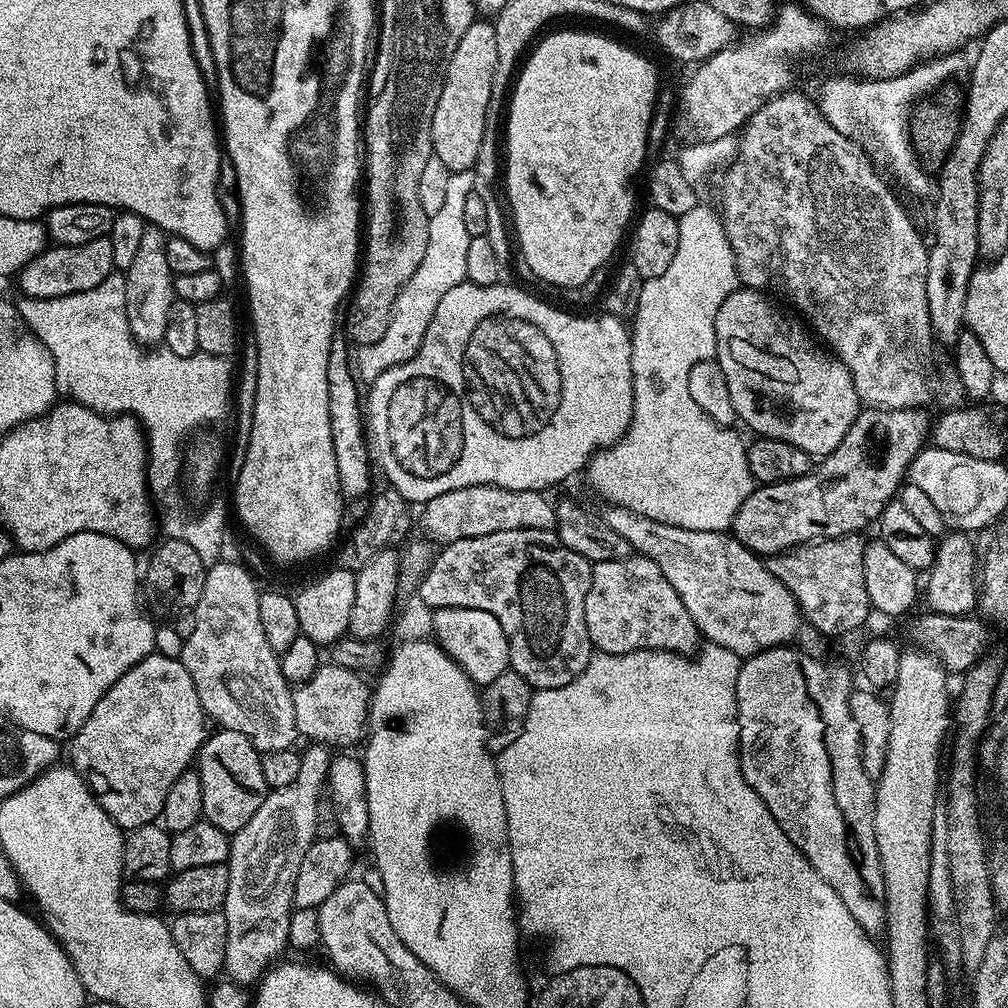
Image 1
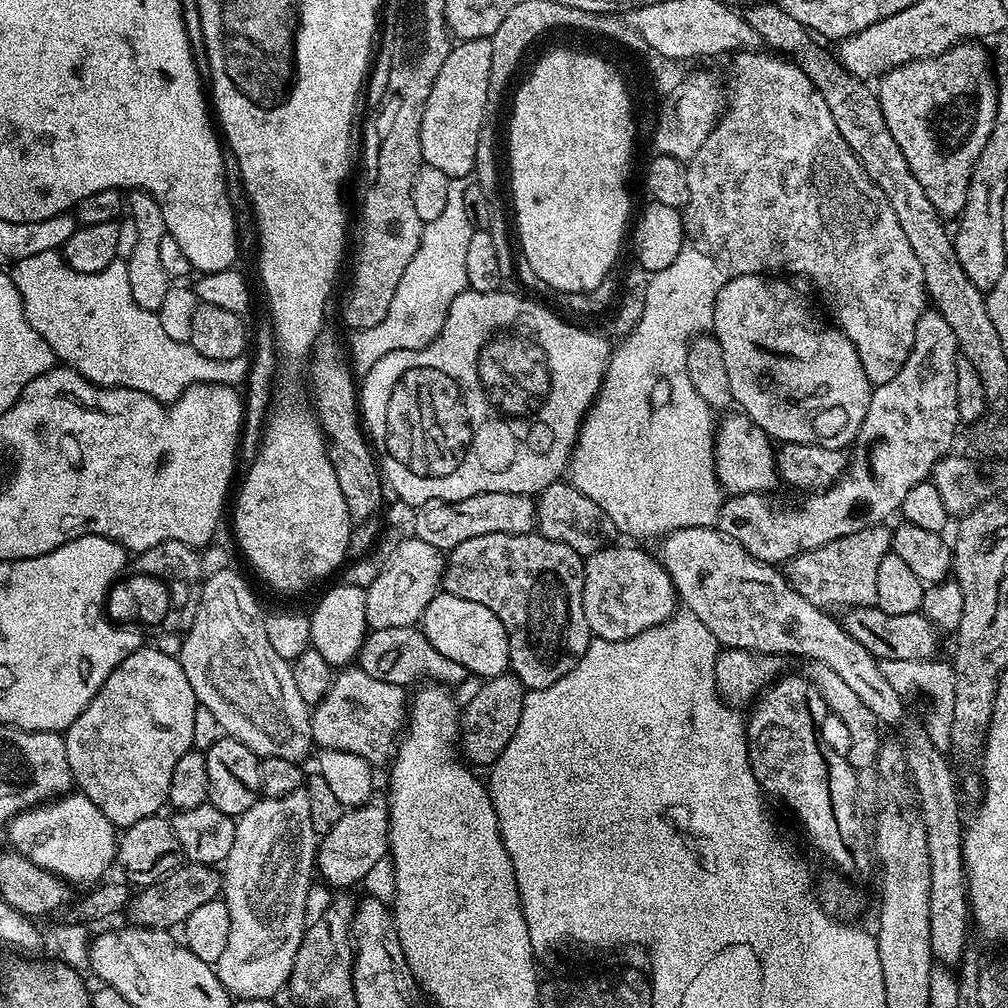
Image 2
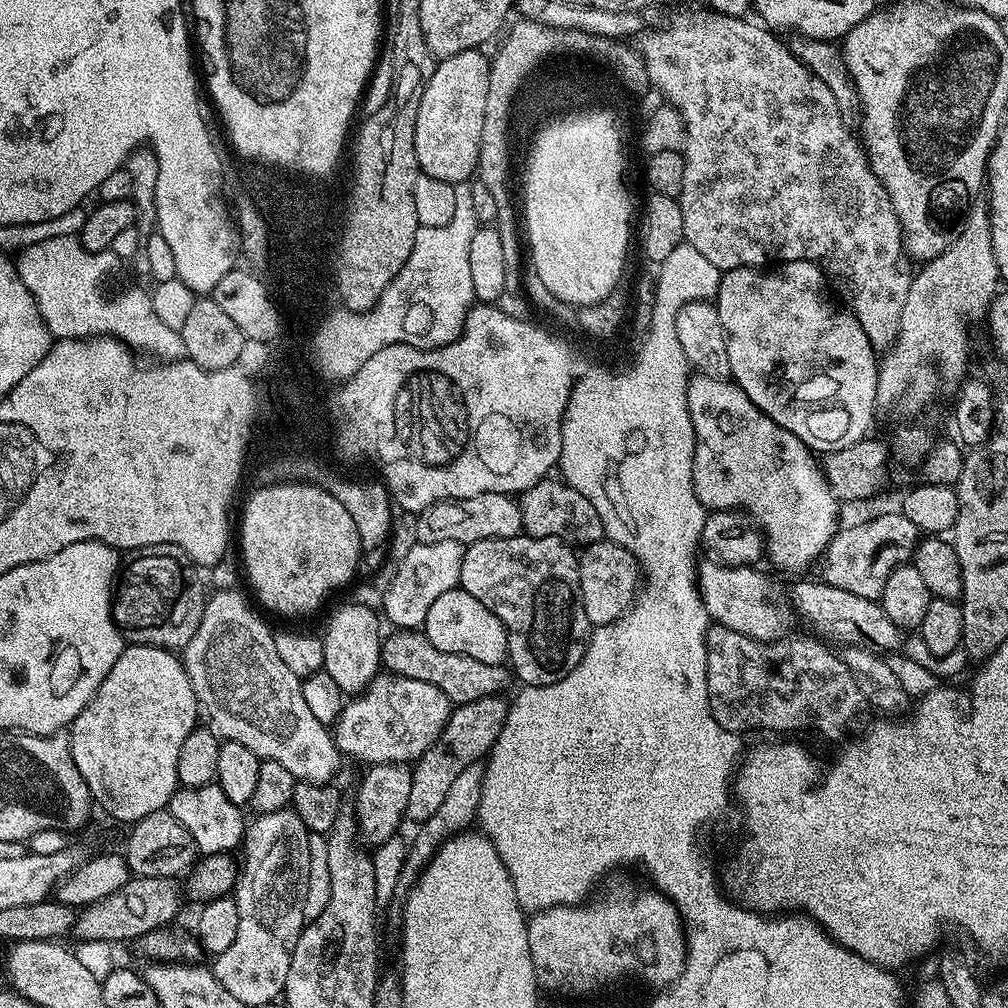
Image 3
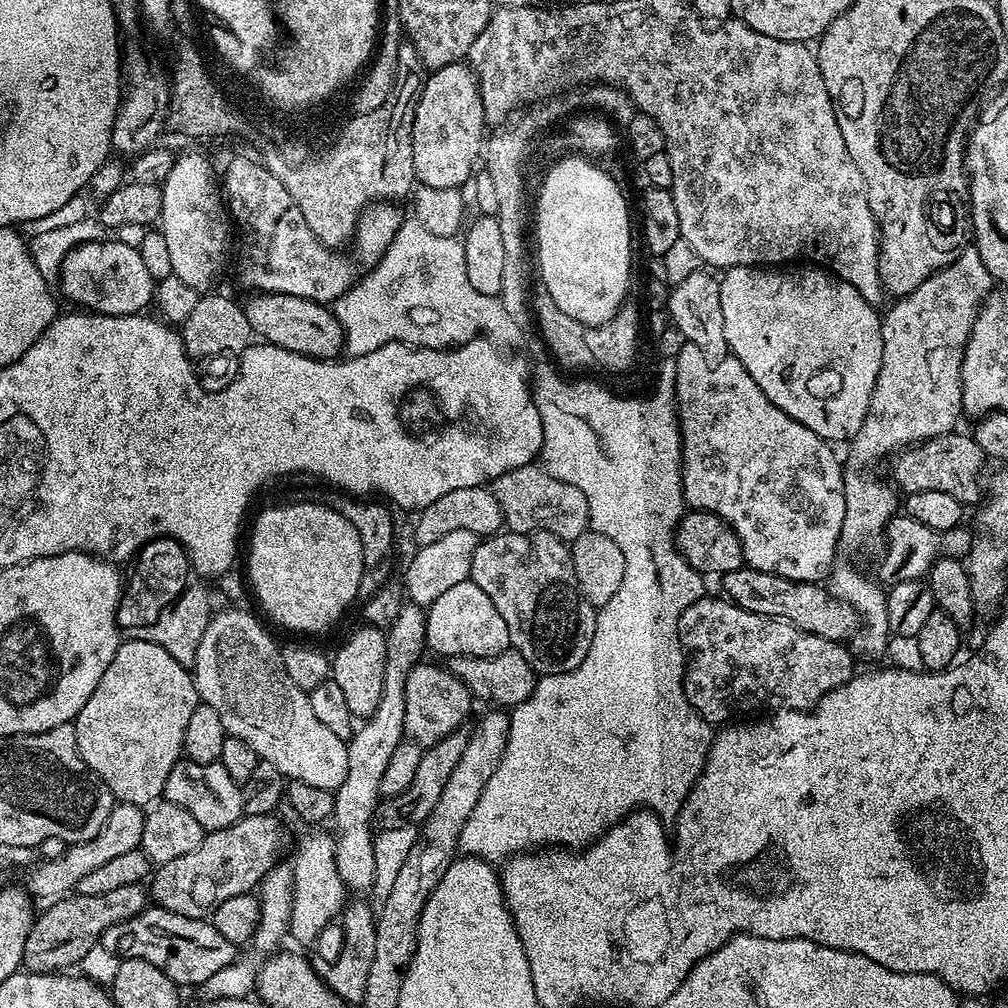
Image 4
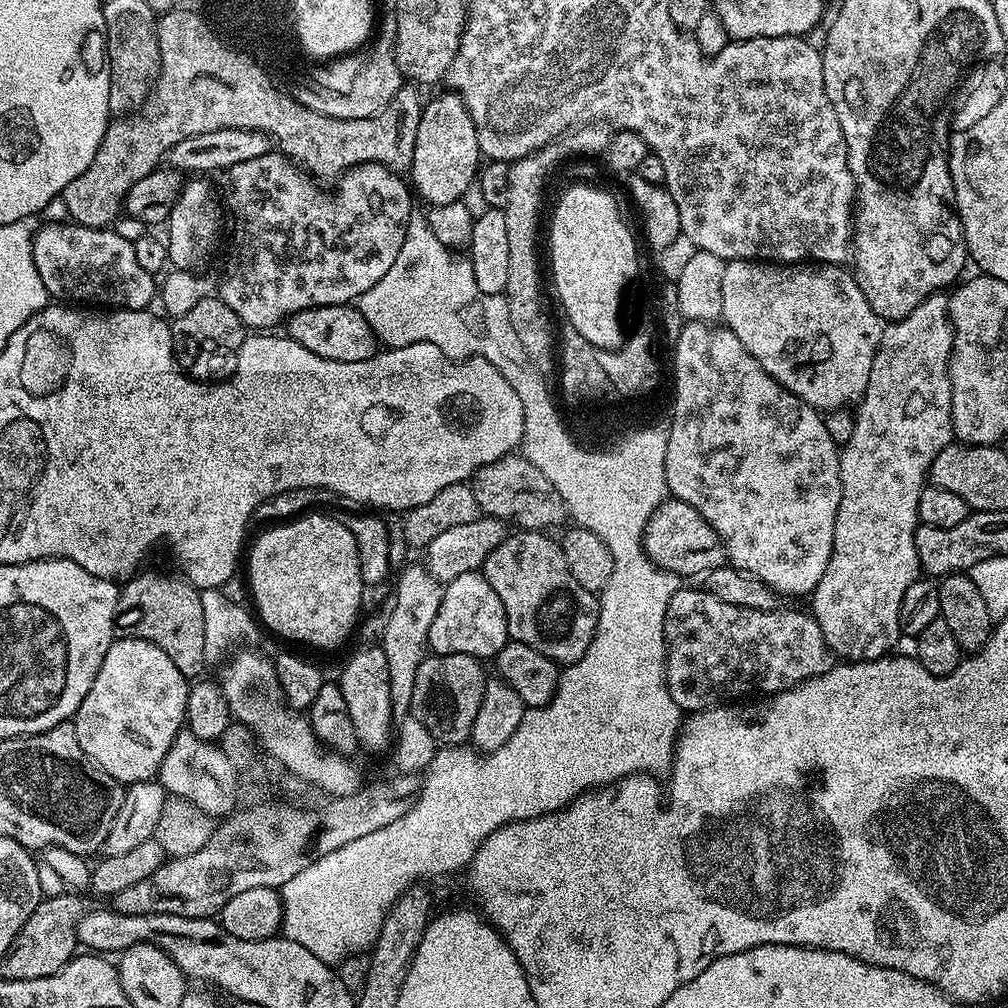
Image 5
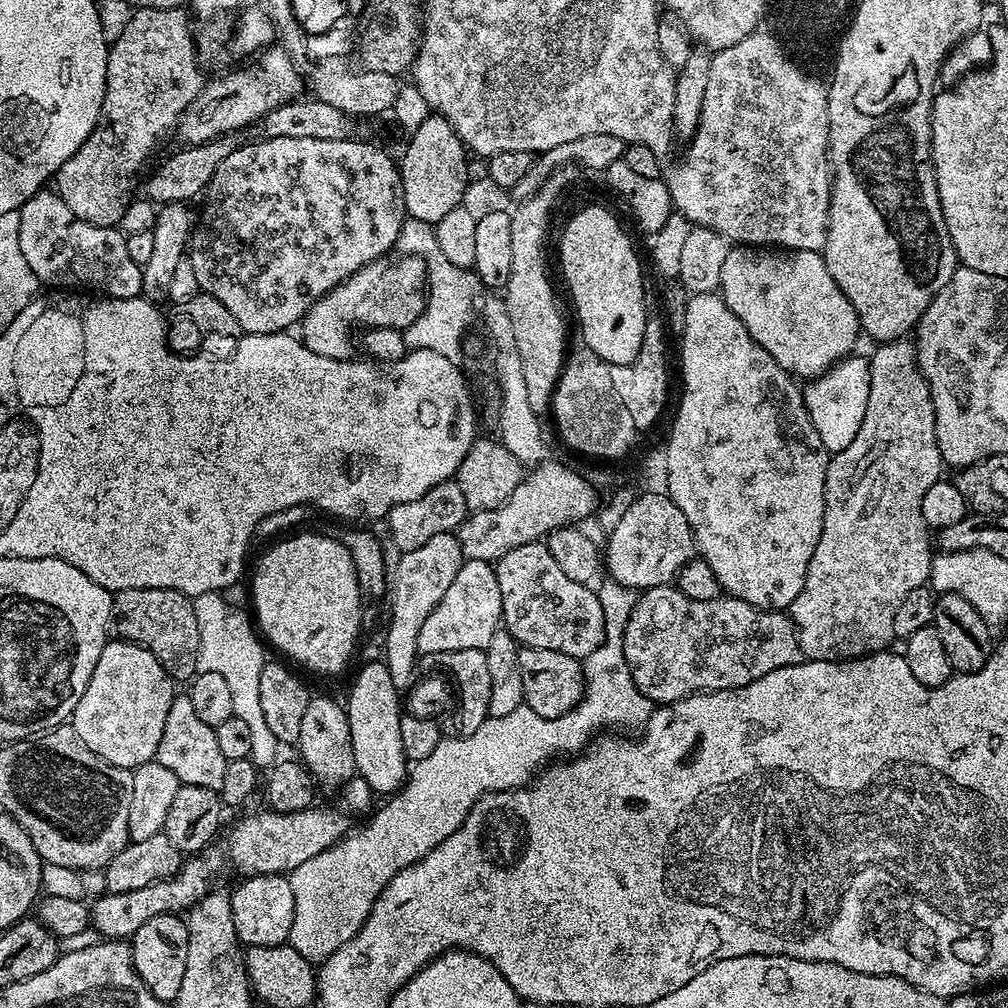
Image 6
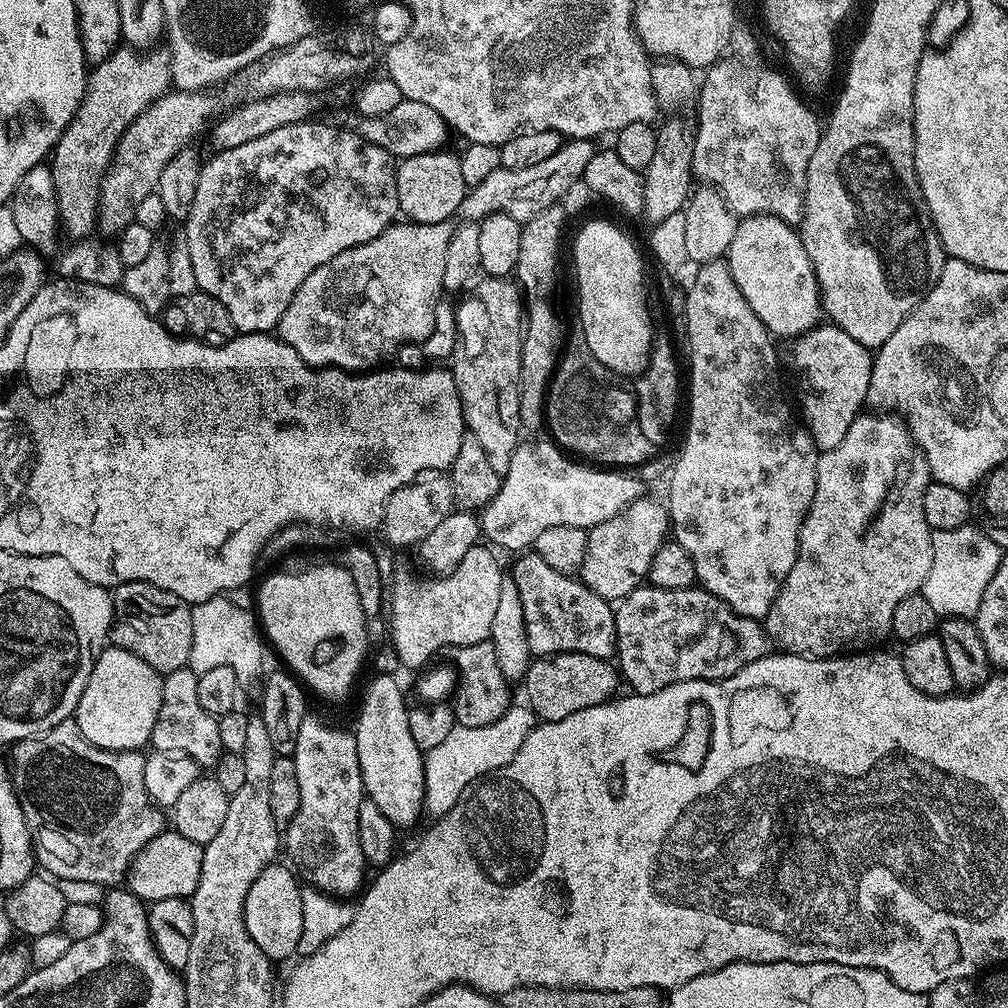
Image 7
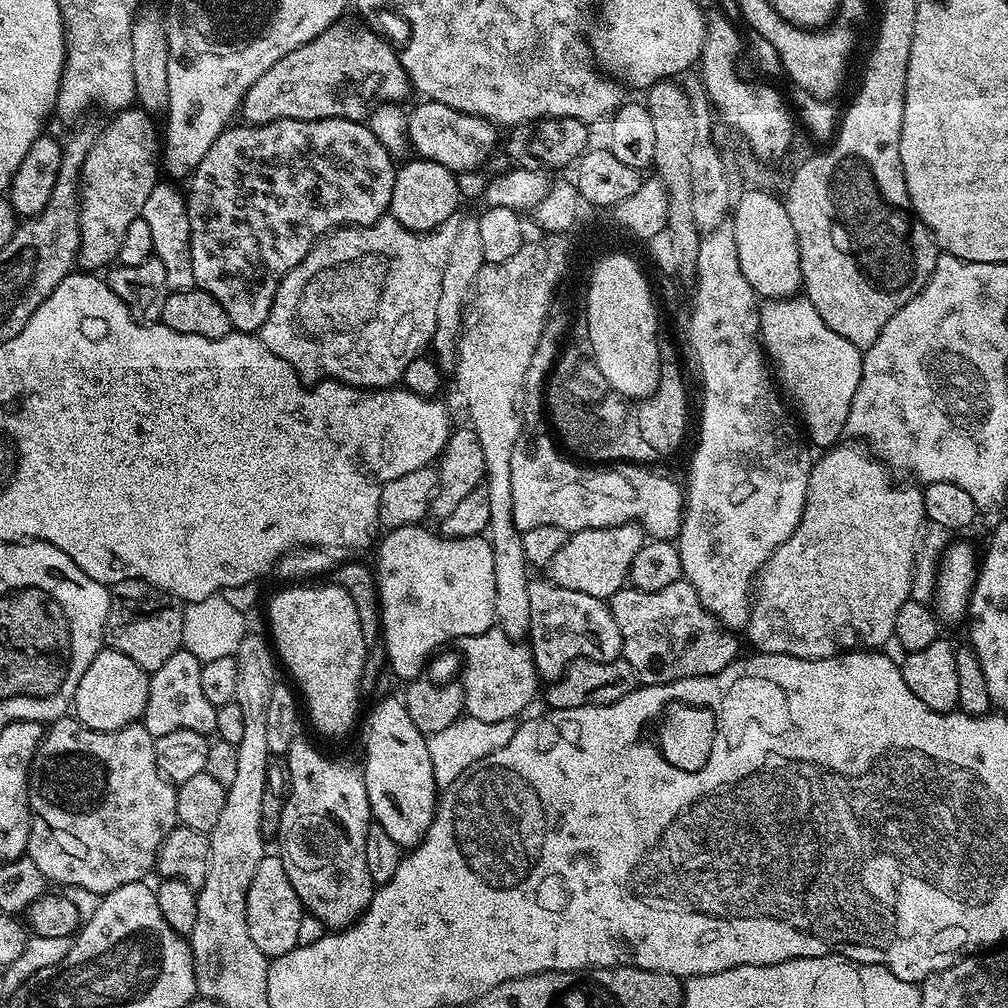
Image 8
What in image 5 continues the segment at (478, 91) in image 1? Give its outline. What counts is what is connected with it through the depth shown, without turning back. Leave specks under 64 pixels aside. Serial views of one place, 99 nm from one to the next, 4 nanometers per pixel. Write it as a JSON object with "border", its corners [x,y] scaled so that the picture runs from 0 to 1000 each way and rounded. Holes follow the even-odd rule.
{"border":[[[447,89],[441,92],[441,95],[433,95],[425,104],[417,107],[411,157],[407,164],[408,186],[425,204],[460,198],[464,186],[473,182],[478,166],[478,152],[468,114],[453,92]]]}

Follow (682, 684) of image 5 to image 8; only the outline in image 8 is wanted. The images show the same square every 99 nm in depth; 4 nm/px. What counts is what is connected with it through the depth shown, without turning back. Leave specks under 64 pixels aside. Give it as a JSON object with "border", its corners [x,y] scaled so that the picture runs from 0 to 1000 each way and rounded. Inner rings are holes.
{"border":[[[675,574],[657,585],[638,587],[626,581],[620,581],[610,587],[605,593],[605,602],[609,617],[613,617],[613,625],[617,629],[617,654],[625,657],[631,666],[631,674],[636,680],[660,679],[677,673],[689,671],[711,671],[720,661],[735,650],[734,635],[729,626],[718,622],[709,615],[696,601],[688,581]]]}

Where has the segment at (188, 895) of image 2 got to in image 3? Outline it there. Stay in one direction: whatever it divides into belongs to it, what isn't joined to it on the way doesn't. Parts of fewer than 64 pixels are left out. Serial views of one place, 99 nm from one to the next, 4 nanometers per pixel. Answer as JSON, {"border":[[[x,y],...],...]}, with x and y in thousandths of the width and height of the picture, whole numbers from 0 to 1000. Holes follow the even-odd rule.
{"border":[[[131,869],[126,877],[108,890],[80,902],[71,923],[80,934],[105,934],[110,937],[121,933],[133,935],[151,922],[172,916],[179,903],[179,889],[181,893],[180,880],[172,870]]]}

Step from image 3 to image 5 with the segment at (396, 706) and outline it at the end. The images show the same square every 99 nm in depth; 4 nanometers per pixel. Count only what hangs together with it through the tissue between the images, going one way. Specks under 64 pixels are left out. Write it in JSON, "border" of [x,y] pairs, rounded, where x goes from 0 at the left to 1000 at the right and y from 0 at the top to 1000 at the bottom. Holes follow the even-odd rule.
{"border":[[[442,649],[422,651],[419,661],[415,661],[413,682],[418,688],[440,686],[444,695],[437,706],[437,714],[428,715],[429,731],[440,740],[460,740],[465,737],[470,711],[478,701],[478,688],[482,678],[481,660],[470,651],[462,649]]]}

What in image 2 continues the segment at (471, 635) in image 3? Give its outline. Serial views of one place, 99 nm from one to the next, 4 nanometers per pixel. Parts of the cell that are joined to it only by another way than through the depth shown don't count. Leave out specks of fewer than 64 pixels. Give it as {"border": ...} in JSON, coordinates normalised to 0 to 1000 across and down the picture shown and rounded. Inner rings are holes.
{"border":[[[438,585],[427,601],[423,601],[419,626],[427,641],[435,645],[435,649],[442,649],[442,653],[462,661],[469,672],[487,673],[501,670],[505,666],[502,621],[498,621],[494,609],[478,601],[478,597],[466,597],[463,593],[454,593]]]}

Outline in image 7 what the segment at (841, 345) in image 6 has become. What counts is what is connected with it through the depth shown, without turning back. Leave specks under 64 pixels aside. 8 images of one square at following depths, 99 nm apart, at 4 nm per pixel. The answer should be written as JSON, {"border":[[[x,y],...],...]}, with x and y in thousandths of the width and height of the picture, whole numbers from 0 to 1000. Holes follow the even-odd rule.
{"border":[[[740,214],[731,221],[728,240],[724,240],[720,261],[726,279],[744,300],[744,308],[767,334],[799,333],[815,317],[813,285],[808,264],[796,244],[794,231],[771,214]]]}

